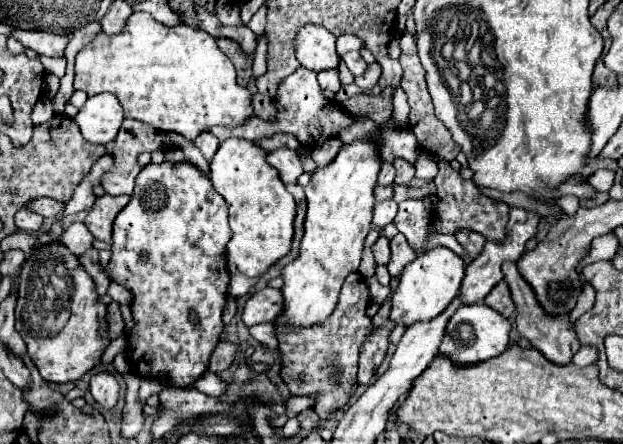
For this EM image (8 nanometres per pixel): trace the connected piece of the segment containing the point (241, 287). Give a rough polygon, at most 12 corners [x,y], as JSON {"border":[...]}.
{"border":[[241,272],[229,278],[229,294],[245,296],[257,280]]}

